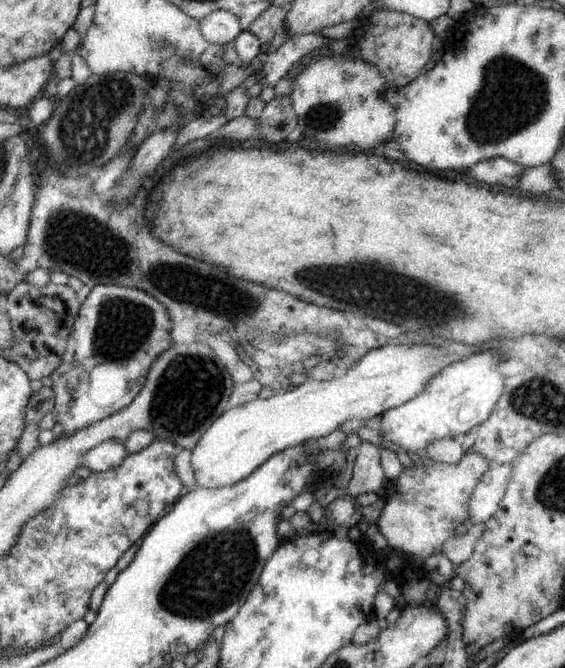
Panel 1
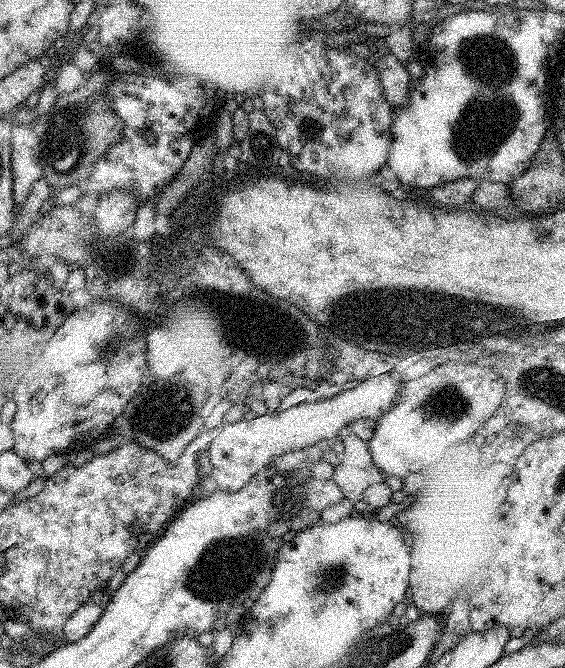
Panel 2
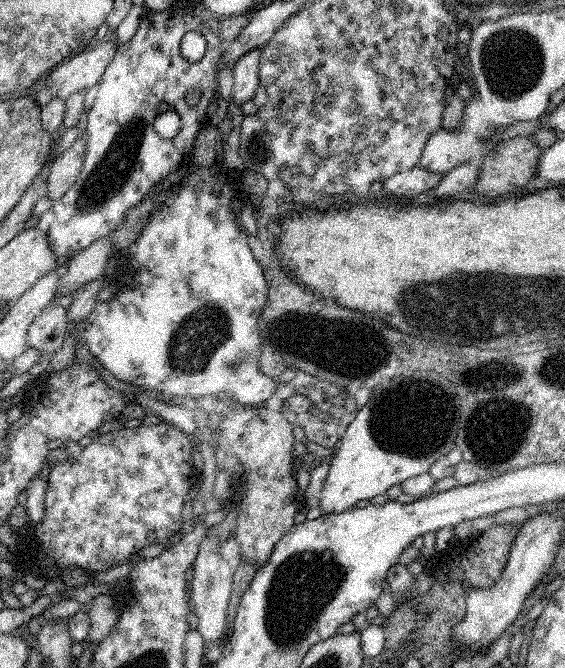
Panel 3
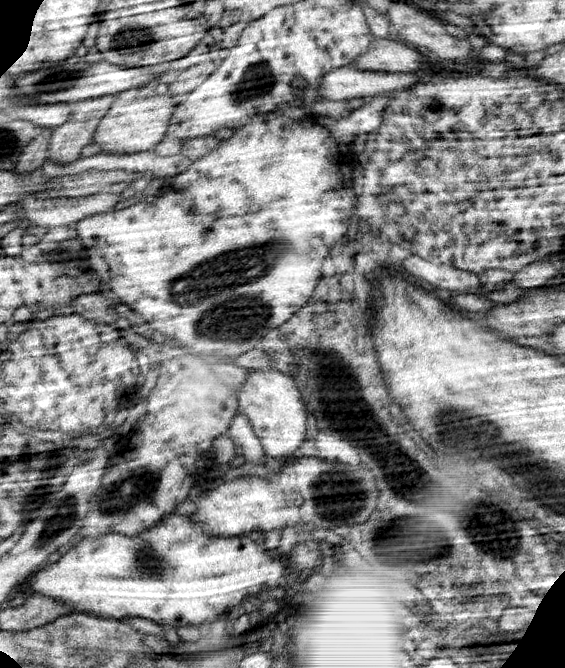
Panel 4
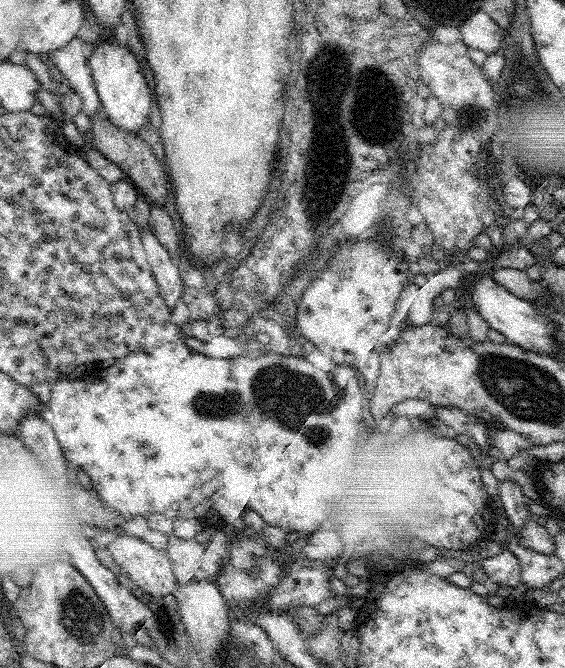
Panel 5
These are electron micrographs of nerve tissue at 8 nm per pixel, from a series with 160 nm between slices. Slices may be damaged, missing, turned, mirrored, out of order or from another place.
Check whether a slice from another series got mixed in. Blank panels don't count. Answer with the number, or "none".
none

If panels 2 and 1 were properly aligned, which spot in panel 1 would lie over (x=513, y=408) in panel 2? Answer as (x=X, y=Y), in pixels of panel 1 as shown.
(x=498, y=422)

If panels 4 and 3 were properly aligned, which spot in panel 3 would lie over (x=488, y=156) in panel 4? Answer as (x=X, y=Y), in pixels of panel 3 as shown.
(x=351, y=62)

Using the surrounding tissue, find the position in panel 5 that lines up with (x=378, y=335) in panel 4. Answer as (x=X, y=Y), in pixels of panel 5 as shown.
(x=232, y=272)

